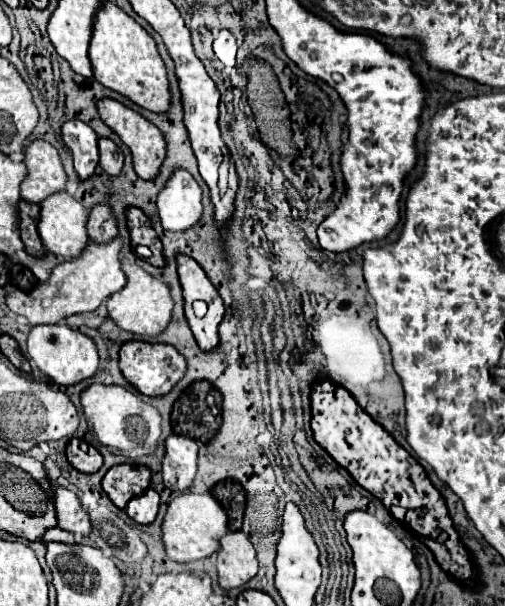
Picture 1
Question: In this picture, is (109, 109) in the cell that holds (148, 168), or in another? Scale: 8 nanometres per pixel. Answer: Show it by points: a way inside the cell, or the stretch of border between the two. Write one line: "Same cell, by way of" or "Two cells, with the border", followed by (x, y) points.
Same cell, by way of (150, 161), (125, 133)

